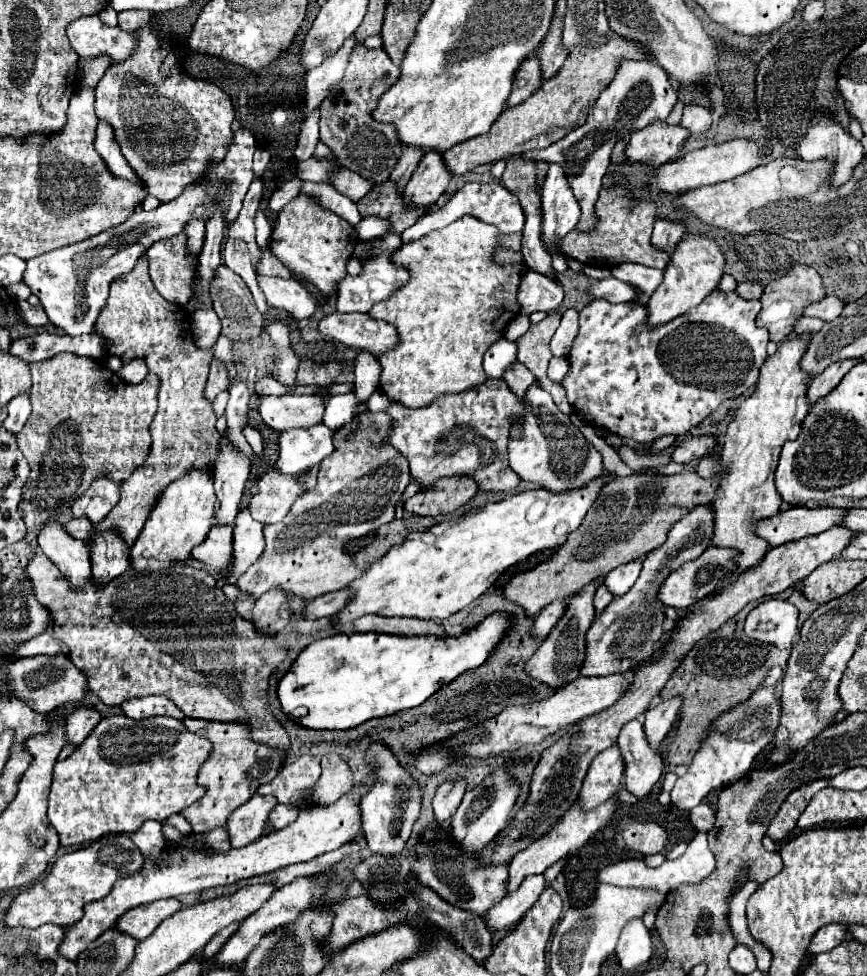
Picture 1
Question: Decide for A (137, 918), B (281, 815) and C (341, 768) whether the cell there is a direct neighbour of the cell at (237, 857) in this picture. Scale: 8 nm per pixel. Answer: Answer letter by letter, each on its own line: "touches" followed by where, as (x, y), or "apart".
A: touches (141, 905)
B: touches (289, 823)
C: touches (335, 801)

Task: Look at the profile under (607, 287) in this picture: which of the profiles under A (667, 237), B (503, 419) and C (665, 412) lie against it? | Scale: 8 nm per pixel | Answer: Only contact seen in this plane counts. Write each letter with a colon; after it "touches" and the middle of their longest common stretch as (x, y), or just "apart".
A: apart
B: apart
C: touches (610, 302)

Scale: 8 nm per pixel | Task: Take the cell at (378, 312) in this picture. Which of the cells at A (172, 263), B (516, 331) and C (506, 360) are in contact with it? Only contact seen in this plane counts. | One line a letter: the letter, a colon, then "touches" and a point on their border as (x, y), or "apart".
A: apart
B: touches (509, 324)
C: touches (484, 354)

